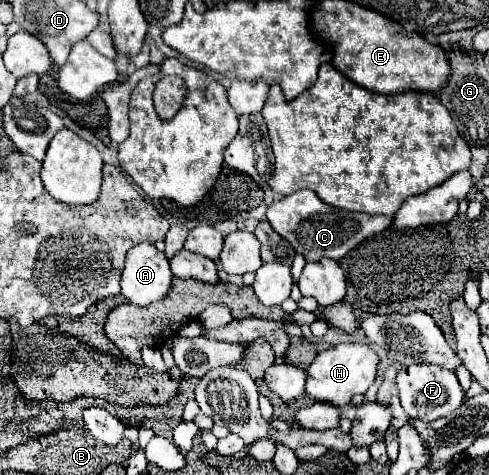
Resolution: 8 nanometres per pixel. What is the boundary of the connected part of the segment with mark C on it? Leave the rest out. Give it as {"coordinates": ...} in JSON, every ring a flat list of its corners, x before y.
{"coordinates":[[297,190,295,194,289,194,277,202,273,202,267,208,267,220,271,228,281,234,285,240,291,242,291,246,305,256,305,260,341,260,351,248,355,248,365,238,379,234,381,230,387,230,391,226,391,216,369,216,363,212,347,212,339,208,331,208,323,200,315,196,313,190]]}

